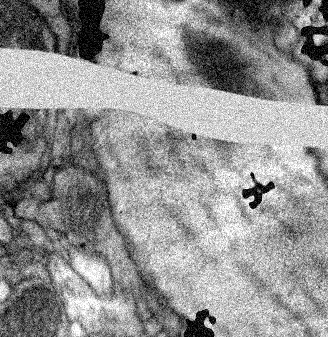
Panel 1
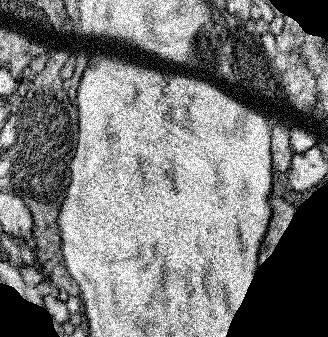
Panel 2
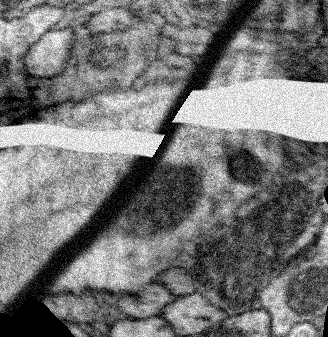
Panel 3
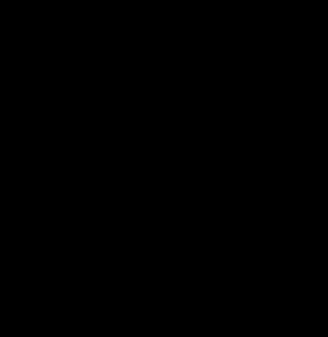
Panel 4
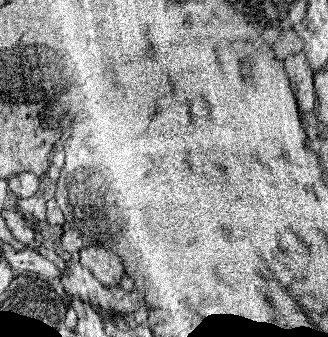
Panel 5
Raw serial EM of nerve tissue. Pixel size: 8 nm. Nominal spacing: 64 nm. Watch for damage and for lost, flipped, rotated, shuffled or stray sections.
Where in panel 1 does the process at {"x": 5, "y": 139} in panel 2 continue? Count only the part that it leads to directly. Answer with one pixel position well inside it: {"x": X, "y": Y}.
{"x": 52, "y": 210}

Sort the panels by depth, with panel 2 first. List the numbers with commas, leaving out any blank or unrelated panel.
2, 5, 1, 3

